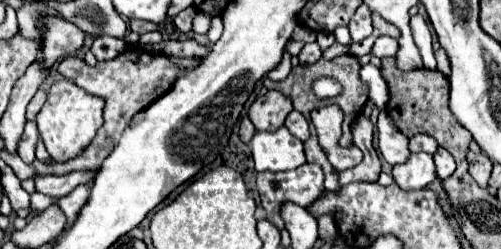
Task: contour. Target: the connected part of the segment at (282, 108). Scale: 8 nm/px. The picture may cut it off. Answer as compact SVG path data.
M269 90L265 96L257 98L249 108L249 118L257 130L275 132L283 126L287 114L293 110L291 100L281 96L281 92Z

